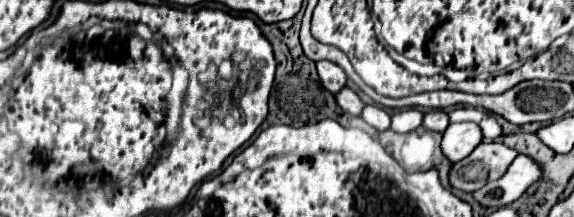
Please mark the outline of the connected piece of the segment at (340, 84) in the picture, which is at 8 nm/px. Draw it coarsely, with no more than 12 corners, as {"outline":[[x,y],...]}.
{"outline":[[324,60],[316,64],[322,86],[338,94],[346,86],[340,66]]}

